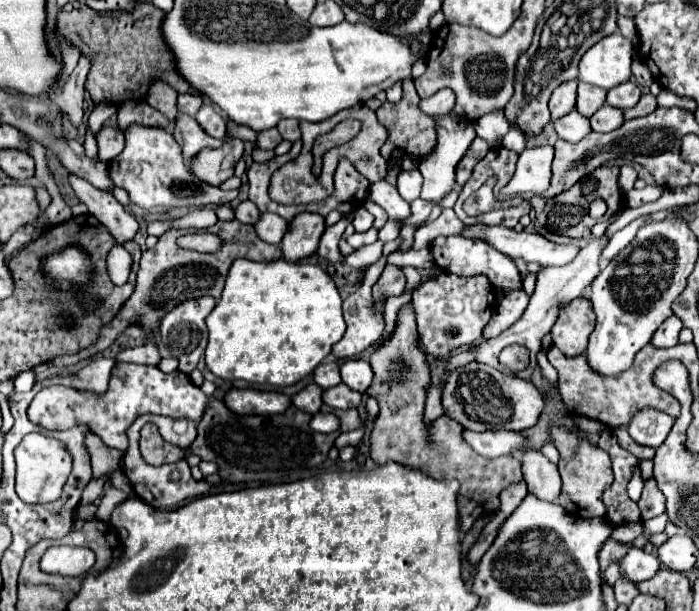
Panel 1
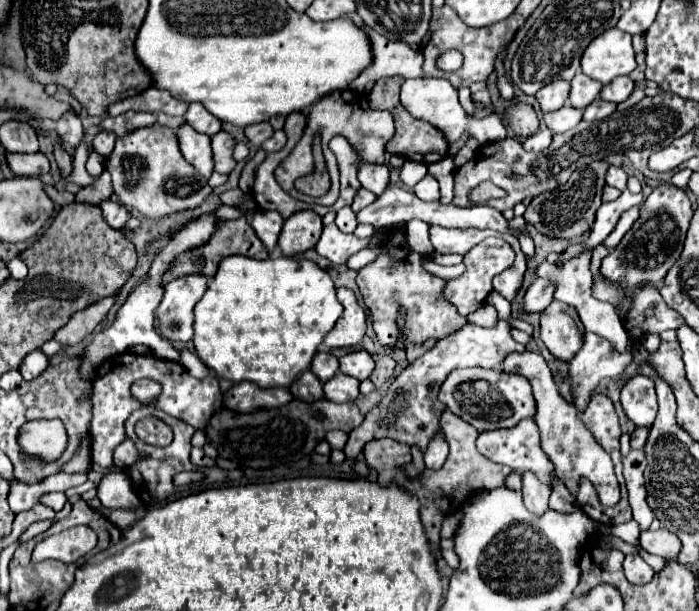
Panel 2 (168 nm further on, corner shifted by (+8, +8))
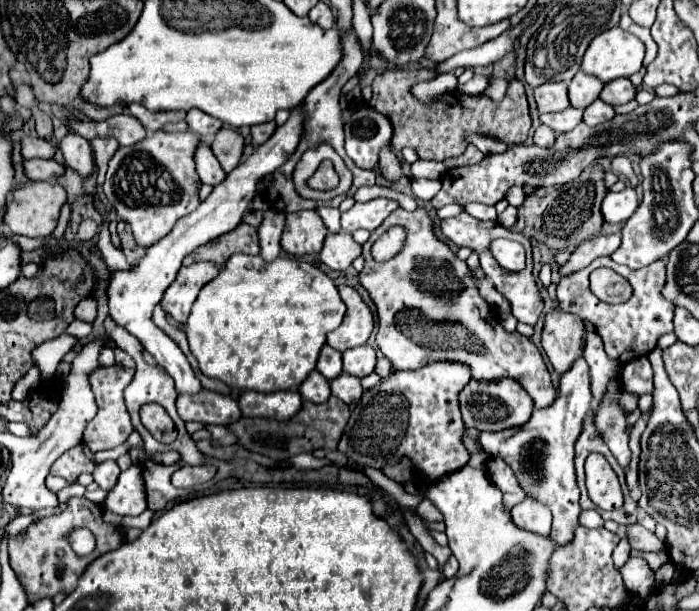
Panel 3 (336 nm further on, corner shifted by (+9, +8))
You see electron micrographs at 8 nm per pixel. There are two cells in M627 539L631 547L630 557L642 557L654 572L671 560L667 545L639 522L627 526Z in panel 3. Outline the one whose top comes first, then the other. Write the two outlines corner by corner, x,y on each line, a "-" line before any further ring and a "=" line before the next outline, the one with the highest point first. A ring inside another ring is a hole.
639,522
627,526
627,539
631,549
645,552
667,550
665,542
660,541
652,531
642,527
=
631,549
630,557
642,557
650,565
650,569
654,572
656,569
659,569
664,563
667,563
671,560
670,555
668,555
667,550
664,551
639,551
639,549

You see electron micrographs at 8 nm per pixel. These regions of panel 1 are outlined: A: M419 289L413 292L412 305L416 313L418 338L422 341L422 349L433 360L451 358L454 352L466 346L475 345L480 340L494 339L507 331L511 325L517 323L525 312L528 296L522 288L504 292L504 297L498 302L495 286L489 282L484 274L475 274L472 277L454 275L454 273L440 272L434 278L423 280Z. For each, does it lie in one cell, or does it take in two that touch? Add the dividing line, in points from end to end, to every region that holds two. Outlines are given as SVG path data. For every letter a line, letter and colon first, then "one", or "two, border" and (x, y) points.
A: two, border (497, 301), (488, 322), (481, 331), (481, 338)

